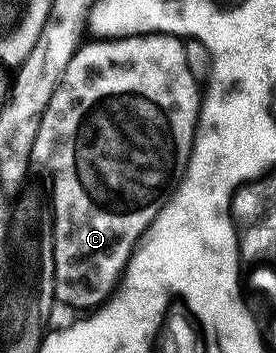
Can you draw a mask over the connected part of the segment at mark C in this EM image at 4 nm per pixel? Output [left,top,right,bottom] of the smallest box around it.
[33,33,203,309]

